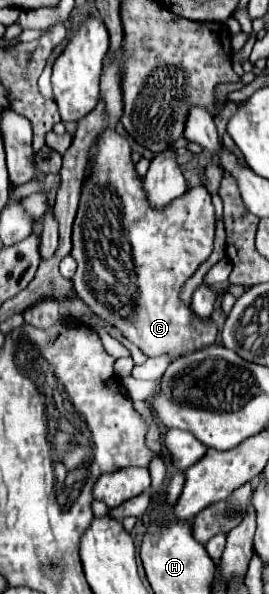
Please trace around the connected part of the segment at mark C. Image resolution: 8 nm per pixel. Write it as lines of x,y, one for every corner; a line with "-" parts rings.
107,130
99,138
99,150
95,156
95,174
85,182
81,190
79,212
73,222
73,250
71,256
77,262
73,286
77,296
89,306
89,310
103,322
119,328
127,340
141,348
147,356
159,356
169,352
179,358
187,352
207,348
215,342
217,328
211,320
195,320
191,310
179,300
183,284
193,276
197,266
205,262
213,250
215,238
215,208
211,194
203,186
187,190
163,210
153,210
143,194
141,178
131,162
131,148
123,136
115,130

